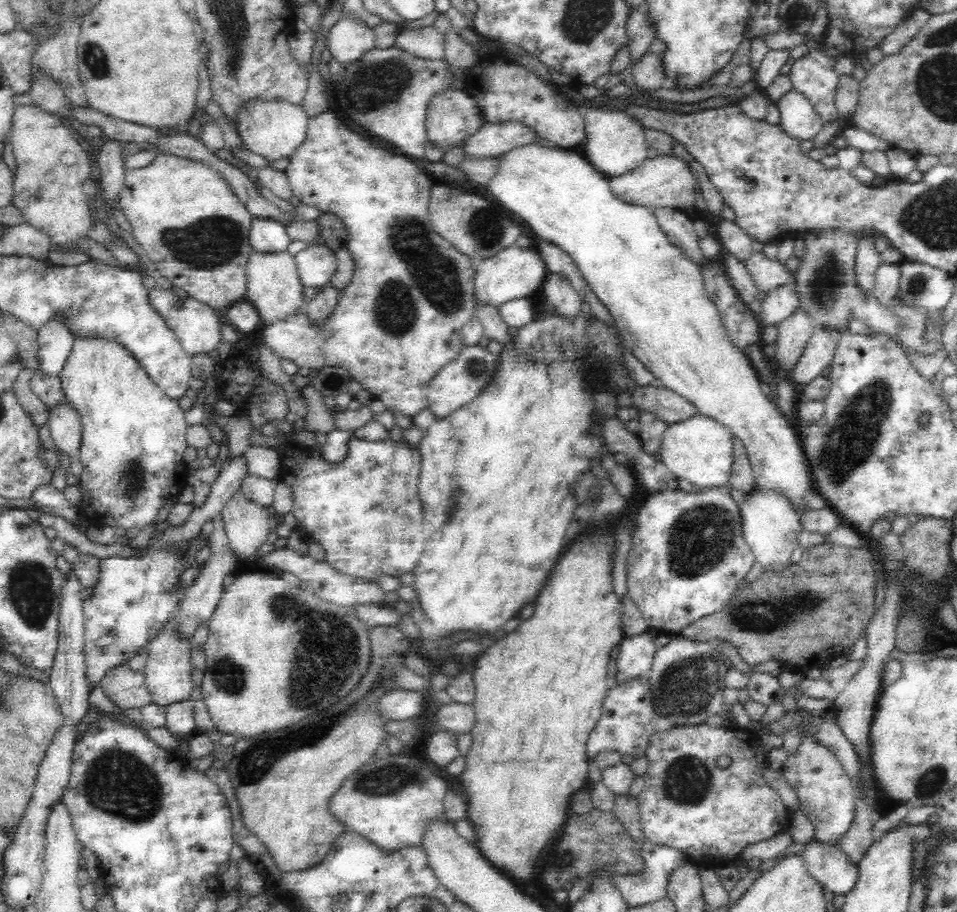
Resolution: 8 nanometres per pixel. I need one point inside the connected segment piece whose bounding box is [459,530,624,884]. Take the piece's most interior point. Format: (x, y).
(539, 691)

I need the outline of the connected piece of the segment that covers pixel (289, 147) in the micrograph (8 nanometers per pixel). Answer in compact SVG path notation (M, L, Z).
M258 97L238 107L235 114L237 131L242 137L245 148L255 155L266 157L268 162L292 156L294 150L305 139L308 121L309 116L300 105L278 99L258 99Z

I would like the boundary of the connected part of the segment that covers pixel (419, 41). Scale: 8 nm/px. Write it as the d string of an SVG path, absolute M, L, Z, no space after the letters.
M433 26L402 30L394 37L393 46L417 58L437 60L445 56L444 37Z

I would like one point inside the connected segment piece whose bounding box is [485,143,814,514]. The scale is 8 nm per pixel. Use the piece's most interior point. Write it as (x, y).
(656, 294)

